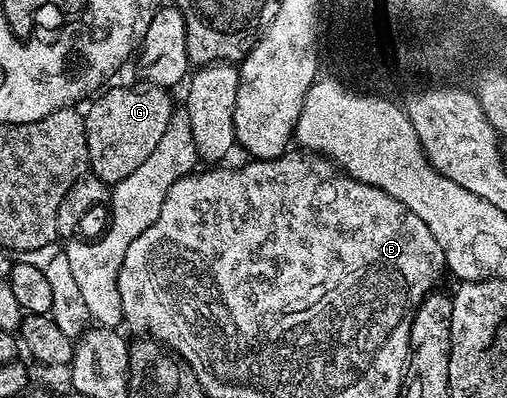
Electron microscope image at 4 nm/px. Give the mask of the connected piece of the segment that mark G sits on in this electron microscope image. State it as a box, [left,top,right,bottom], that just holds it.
[84,86,175,186]

